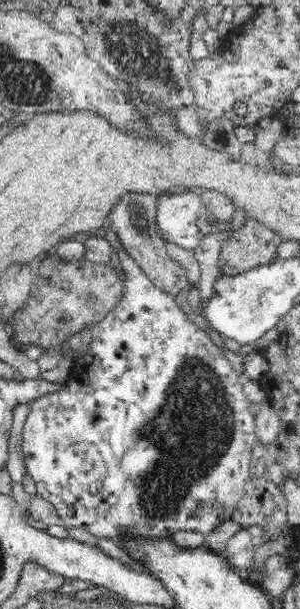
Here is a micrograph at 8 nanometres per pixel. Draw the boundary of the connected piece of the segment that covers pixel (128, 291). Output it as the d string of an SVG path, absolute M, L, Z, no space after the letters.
M108 223L104 228L104 239L117 255L121 273L124 276L122 295L117 305L100 322L91 327L90 349L75 359L70 373L71 379L62 391L57 395L40 397L37 401L29 403L22 429L22 450L26 461L26 472L34 479L38 493L48 502L53 503L58 515L66 524L82 527L100 539L117 543L141 542L144 544L145 542L170 541L179 531L195 531L207 537L213 531L217 531L217 527L232 520L234 509L245 495L245 483L253 477L249 469L251 469L252 447L257 437L255 420L248 410L250 402L243 393L244 382L220 349L210 340L209 335L193 324L174 298L159 289L147 277L136 259L126 252L116 229Z

